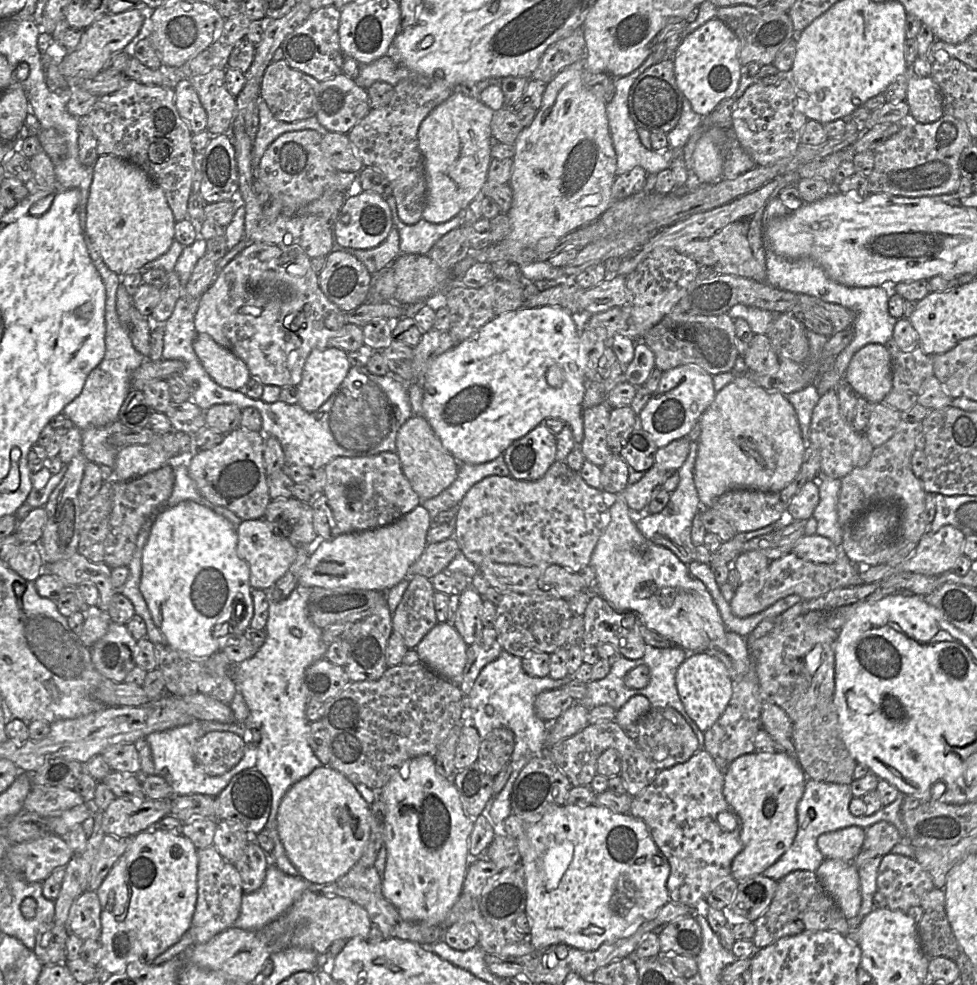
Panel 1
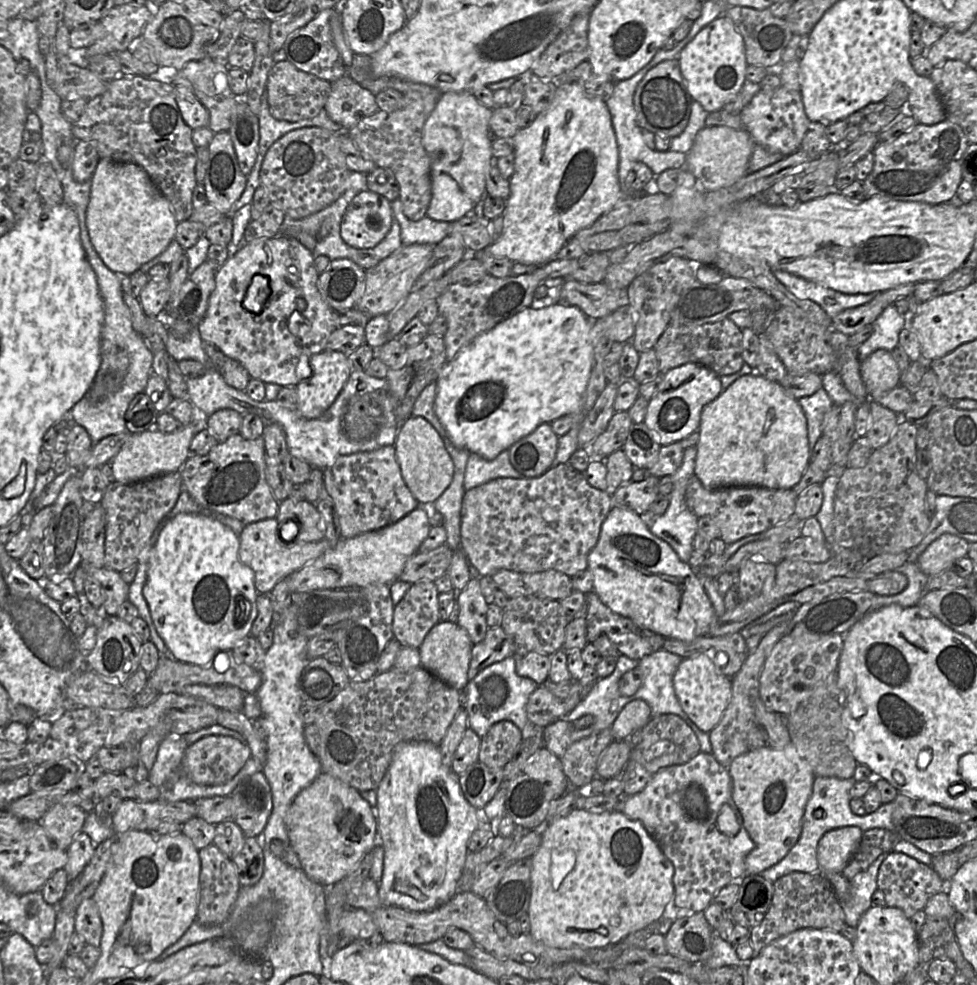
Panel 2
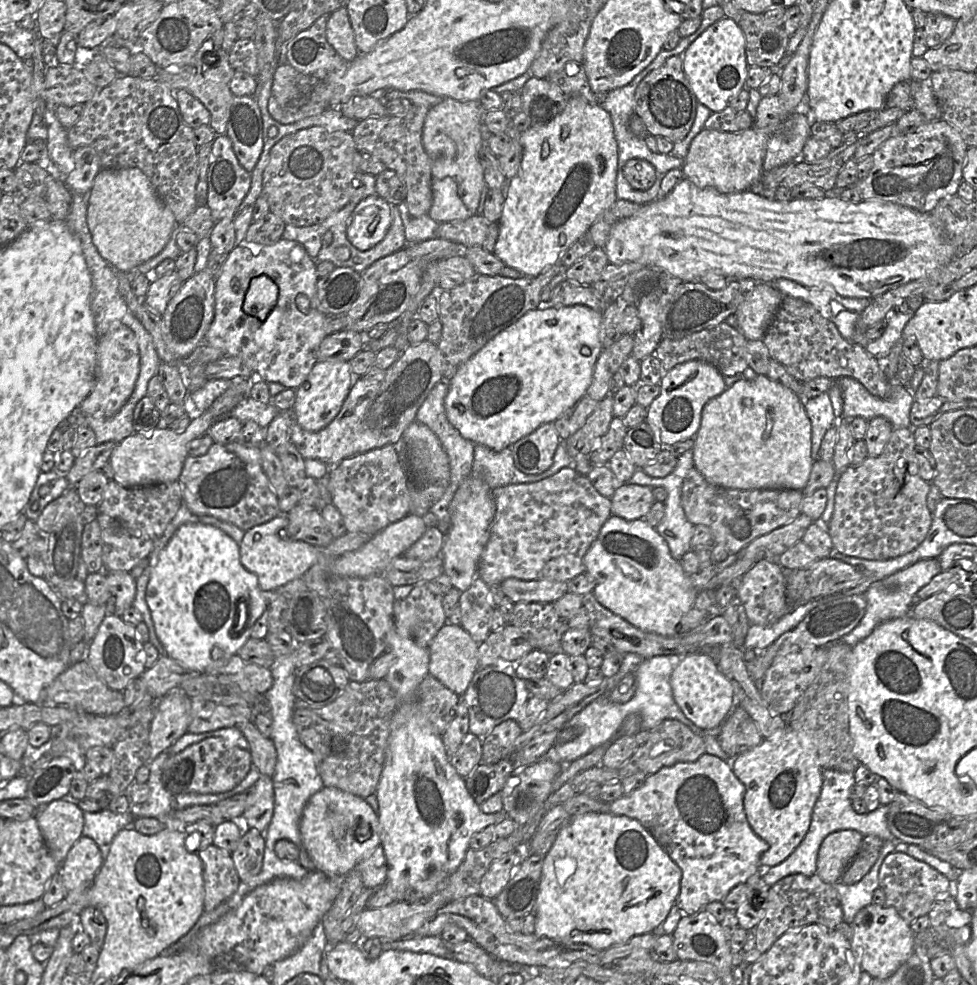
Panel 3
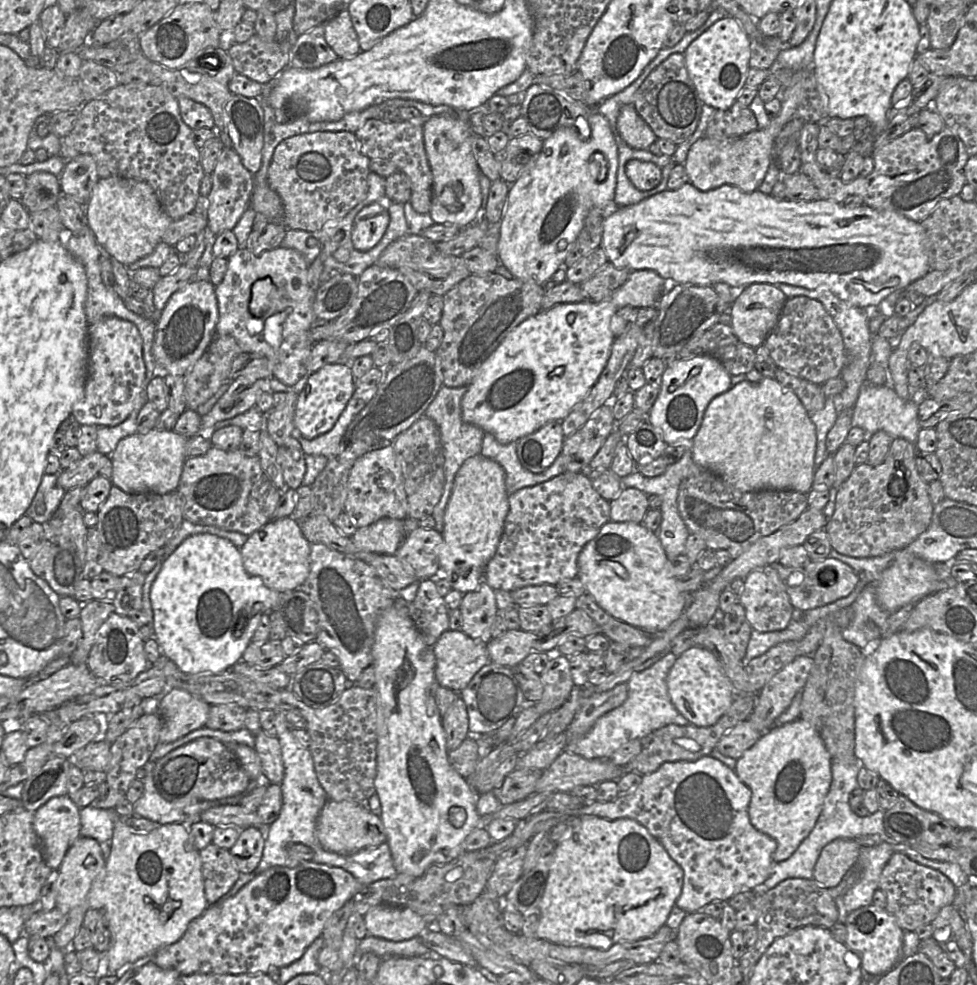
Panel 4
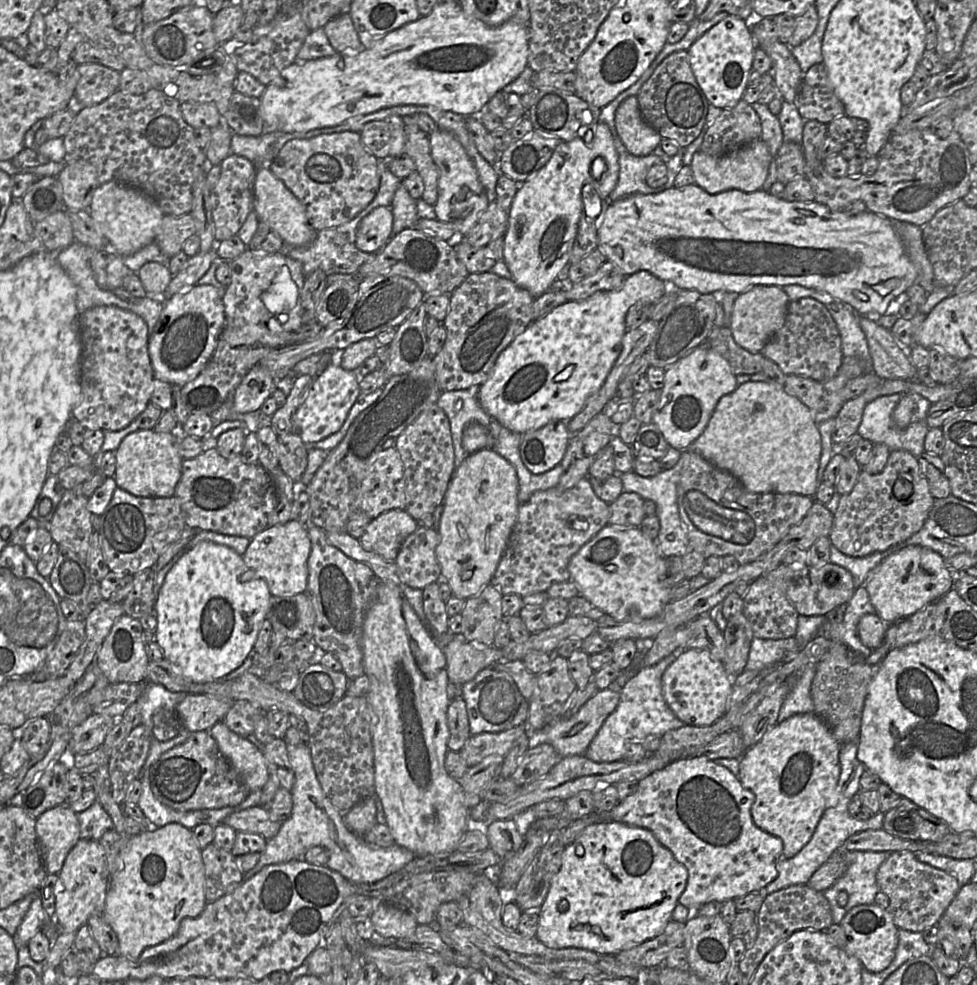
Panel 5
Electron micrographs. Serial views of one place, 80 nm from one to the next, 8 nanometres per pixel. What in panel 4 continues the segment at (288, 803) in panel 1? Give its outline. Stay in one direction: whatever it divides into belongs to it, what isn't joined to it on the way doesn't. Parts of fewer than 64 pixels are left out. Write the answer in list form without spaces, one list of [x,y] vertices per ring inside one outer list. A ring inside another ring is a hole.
[[[330,799],[325,803],[317,818],[316,835],[326,851],[340,855],[349,855],[363,849],[374,848],[386,843],[387,840],[381,819],[366,807],[366,803],[337,802]]]

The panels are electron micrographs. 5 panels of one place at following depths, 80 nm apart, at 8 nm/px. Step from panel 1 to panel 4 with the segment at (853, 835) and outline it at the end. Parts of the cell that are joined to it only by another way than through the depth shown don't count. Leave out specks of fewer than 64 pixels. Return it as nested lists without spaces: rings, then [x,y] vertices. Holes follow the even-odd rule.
[[[835,839],[821,851],[814,868],[813,879],[822,887],[838,886],[856,864],[861,845],[853,839]]]

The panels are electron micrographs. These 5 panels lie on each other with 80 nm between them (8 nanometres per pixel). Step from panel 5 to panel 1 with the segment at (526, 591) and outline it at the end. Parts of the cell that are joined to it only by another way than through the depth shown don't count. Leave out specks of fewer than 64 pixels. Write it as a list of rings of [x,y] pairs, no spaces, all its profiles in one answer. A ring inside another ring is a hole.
[[[554,461],[545,474],[538,480],[526,481],[517,480],[511,476],[488,476],[473,485],[465,494],[456,509],[454,522],[454,536],[460,551],[465,557],[477,567],[482,563],[503,563],[516,564],[522,566],[532,566],[539,563],[551,563],[565,567],[571,571],[579,571],[581,568],[590,564],[592,552],[609,522],[609,507],[615,501],[618,494],[611,494],[589,486],[580,476],[579,472],[573,471],[565,461]]]

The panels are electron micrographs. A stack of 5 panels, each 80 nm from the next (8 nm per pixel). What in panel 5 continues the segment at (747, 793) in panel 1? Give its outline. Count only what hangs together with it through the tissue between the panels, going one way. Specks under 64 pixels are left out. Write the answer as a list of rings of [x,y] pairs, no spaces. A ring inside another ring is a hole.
[[[803,713],[778,722],[740,757],[738,778],[742,786],[755,795],[751,806],[753,822],[760,829],[782,840],[783,859],[790,859],[800,852],[811,839],[825,810],[836,803],[840,748],[841,744],[821,718],[814,713]]]

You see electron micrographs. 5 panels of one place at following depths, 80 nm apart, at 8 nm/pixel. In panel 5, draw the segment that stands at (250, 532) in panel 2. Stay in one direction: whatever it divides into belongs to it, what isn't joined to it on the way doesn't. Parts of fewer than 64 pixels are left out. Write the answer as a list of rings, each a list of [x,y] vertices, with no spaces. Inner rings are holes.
[[[392,509],[372,519],[359,541],[366,551],[394,562],[404,540],[417,528],[406,510]],[[291,519],[284,524],[268,526],[256,534],[242,557],[245,565],[255,572],[256,578],[267,582],[272,596],[293,596],[306,590],[310,552],[307,526]]]

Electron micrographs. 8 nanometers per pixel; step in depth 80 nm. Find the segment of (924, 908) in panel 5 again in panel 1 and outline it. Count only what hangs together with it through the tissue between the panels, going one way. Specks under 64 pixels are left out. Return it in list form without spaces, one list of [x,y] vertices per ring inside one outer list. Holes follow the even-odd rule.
[[[888,853],[882,857],[876,885],[877,891],[886,899],[886,908],[904,913],[913,906],[920,906],[923,896],[934,889],[930,874],[915,859],[894,853]]]

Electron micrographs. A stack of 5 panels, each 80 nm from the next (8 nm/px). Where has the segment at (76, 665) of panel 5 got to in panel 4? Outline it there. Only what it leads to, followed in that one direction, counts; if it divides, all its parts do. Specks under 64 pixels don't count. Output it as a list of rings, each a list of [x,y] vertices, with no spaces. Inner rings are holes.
[[[91,600],[82,605],[79,618],[82,623],[83,636],[76,650],[71,655],[72,664],[87,664],[96,634],[112,613],[114,613],[112,600]]]

